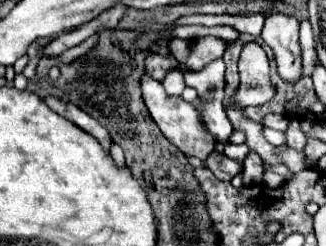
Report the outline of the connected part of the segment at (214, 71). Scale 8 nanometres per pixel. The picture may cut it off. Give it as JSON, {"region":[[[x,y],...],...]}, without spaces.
{"region":[[[215,60],[207,64],[199,72],[183,72],[185,84],[195,88],[199,94],[199,112],[207,124],[207,128],[215,134],[219,142],[227,142],[233,126],[223,108],[223,88],[225,88],[225,64],[223,60]]]}

